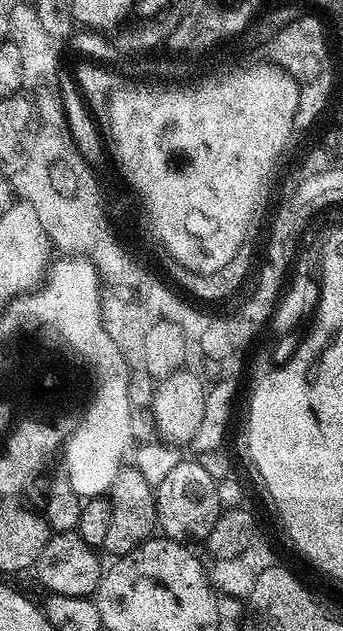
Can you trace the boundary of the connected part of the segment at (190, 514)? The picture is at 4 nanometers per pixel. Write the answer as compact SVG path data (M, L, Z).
M183 459L155 488L155 522L163 536L171 541L203 542L221 513L217 498L217 482L196 459Z

